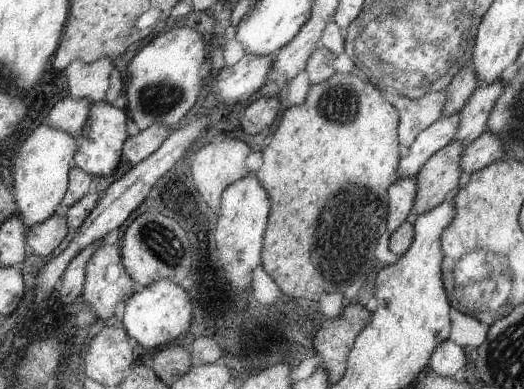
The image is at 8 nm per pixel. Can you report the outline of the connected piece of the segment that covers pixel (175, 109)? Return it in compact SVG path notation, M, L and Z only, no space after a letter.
M173 27L169 32L153 38L146 46L131 59L126 67L125 92L127 105L125 108L131 110L133 122L139 127L139 134L129 136L123 144L122 163L130 162L133 166L148 158L161 144L167 140L167 136L175 128L175 124L195 106L199 92L203 88L203 76L201 76L201 66L207 60L207 44L203 42L201 34L192 27Z

